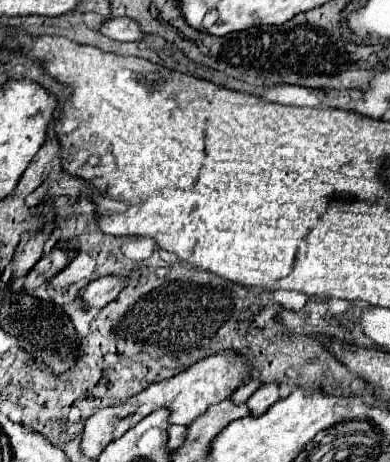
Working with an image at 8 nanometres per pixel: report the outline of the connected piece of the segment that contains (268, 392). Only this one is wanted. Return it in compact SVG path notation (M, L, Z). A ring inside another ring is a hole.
M265 385L265 387L259 387L259 389L247 399L249 415L253 415L253 417L263 415L277 399L279 399L279 389L277 389L277 385Z

